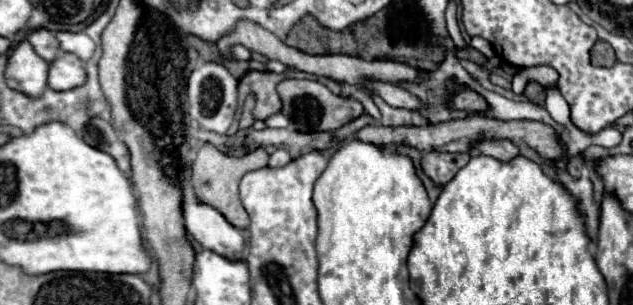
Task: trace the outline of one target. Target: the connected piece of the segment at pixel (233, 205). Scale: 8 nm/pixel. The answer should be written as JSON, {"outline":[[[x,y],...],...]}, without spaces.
{"outline":[[[203,144],[195,162],[193,162],[193,178],[191,178],[197,200],[213,206],[215,210],[219,210],[227,218],[227,222],[233,224],[235,228],[247,228],[249,226],[249,216],[247,216],[247,212],[245,212],[245,208],[239,200],[237,186],[239,186],[241,176],[245,172],[265,168],[267,160],[269,160],[269,154],[265,152],[265,148],[257,148],[257,150],[249,152],[247,156],[235,158],[235,156],[227,156],[227,154],[219,152],[213,144]]]}

